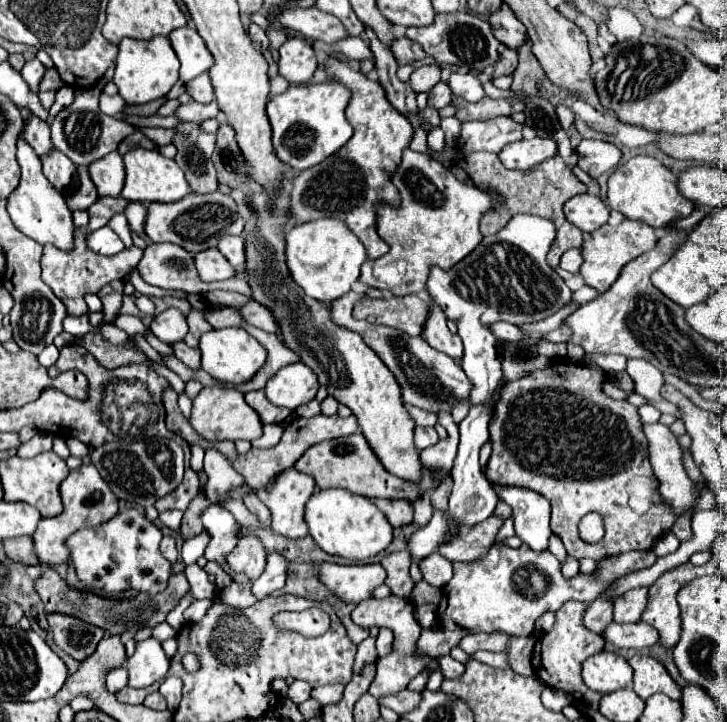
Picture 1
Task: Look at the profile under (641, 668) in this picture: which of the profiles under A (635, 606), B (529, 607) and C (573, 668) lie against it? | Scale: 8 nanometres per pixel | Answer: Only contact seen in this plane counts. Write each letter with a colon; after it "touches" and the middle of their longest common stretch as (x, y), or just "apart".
A: apart
B: apart
C: apart

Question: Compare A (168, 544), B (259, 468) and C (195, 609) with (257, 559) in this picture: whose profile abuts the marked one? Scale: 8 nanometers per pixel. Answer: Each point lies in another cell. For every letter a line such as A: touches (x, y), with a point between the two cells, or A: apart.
A: apart
B: apart
C: apart

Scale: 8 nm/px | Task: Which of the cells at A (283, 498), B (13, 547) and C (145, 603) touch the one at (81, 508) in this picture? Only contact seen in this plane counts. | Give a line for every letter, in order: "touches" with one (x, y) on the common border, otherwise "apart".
A: apart
B: touches (34, 551)
C: touches (48, 566)

